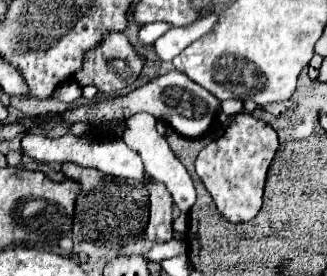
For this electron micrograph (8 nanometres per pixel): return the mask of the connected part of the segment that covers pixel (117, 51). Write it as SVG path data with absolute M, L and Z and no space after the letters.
M112 32L108 34L102 42L98 42L96 46L92 46L86 54L84 54L84 62L82 62L82 70L78 70L72 78L80 84L80 86L96 86L100 92L104 94L114 94L114 92L120 92L124 90L126 86L130 86L132 82L136 82L140 70L142 70L142 64L144 64L144 56L138 56L134 52L134 48L130 46L128 38L124 34L118 34L118 32Z

